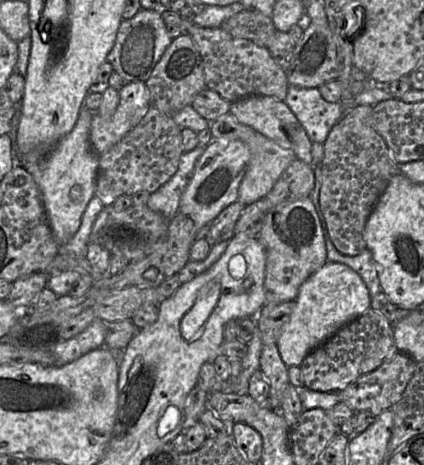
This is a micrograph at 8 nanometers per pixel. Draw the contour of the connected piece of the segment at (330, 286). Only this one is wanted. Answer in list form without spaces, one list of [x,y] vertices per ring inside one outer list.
[[[326,262],[301,285],[295,299],[294,310],[276,343],[285,365],[299,367],[309,353],[325,343],[343,326],[360,317],[371,308],[370,304],[371,297],[368,288],[357,272],[342,263]]]

